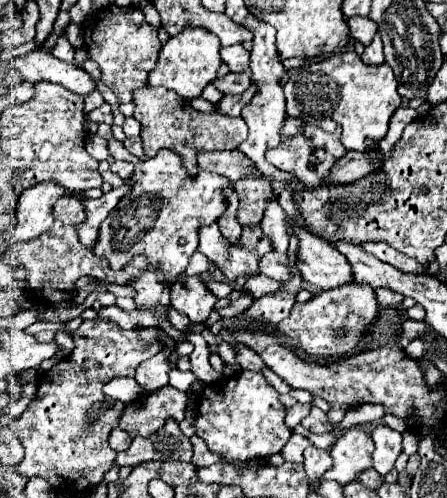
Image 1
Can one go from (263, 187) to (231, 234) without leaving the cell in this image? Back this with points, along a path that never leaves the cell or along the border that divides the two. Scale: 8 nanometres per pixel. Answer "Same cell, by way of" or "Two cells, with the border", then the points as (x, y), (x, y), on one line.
Two cells, with the border (233, 189), (236, 191), (237, 197), (239, 198), (239, 206), (236, 218), (243, 225)

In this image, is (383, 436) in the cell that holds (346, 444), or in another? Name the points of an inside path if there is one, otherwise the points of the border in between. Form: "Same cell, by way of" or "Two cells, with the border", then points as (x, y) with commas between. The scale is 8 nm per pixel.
Two cells, with the border (370, 432), (372, 440), (375, 444), (374, 451), (371, 453), (373, 467)

